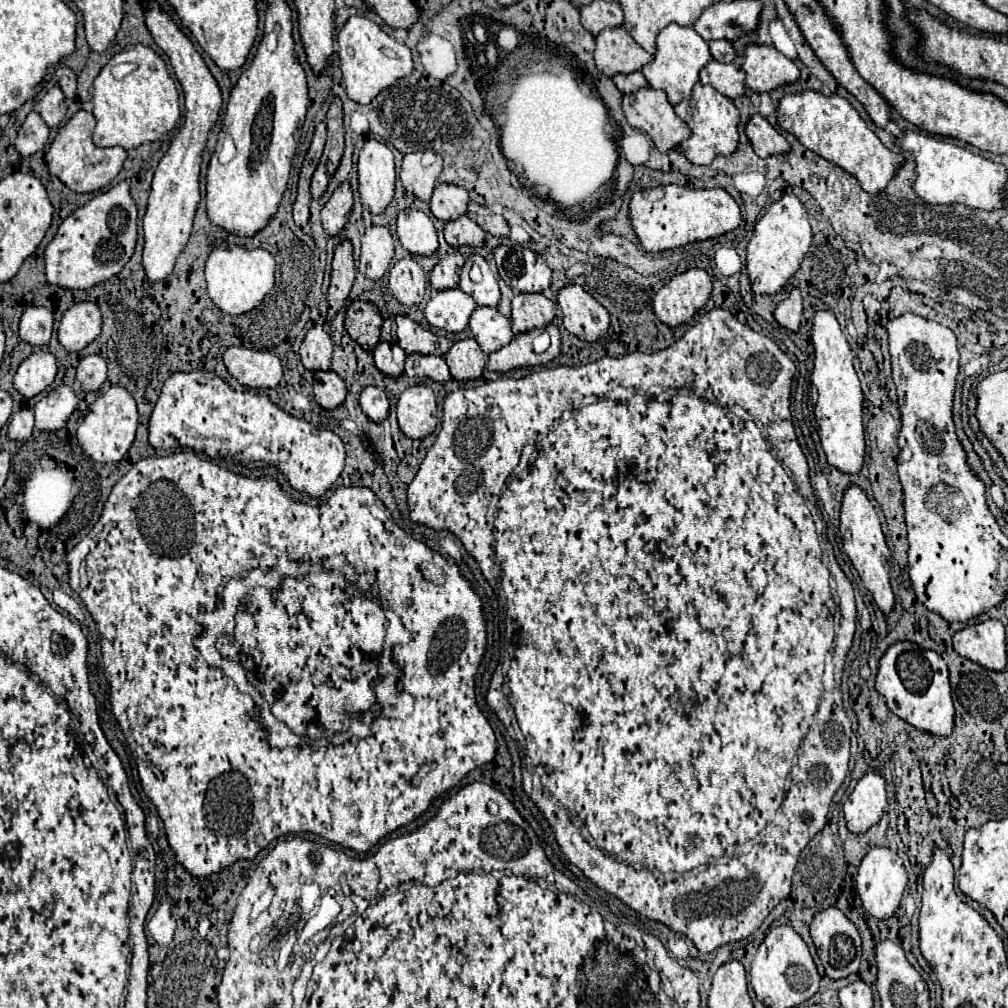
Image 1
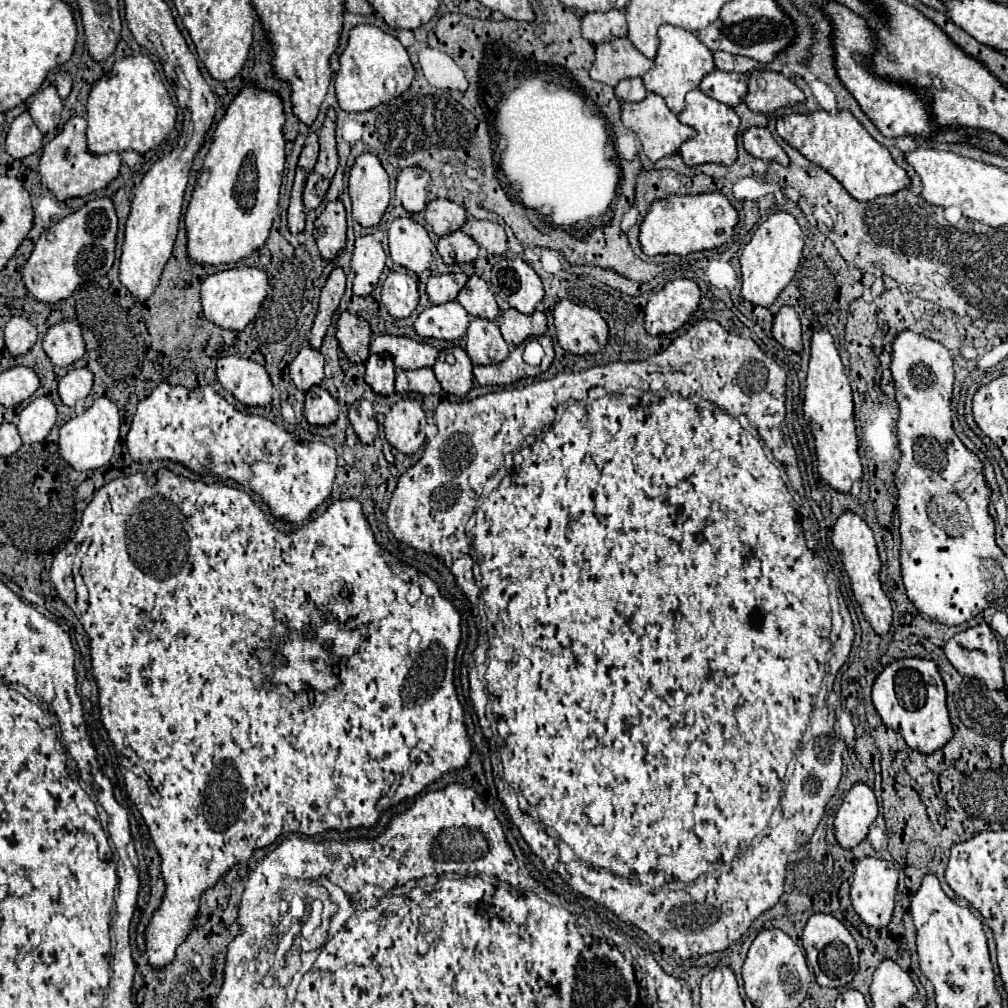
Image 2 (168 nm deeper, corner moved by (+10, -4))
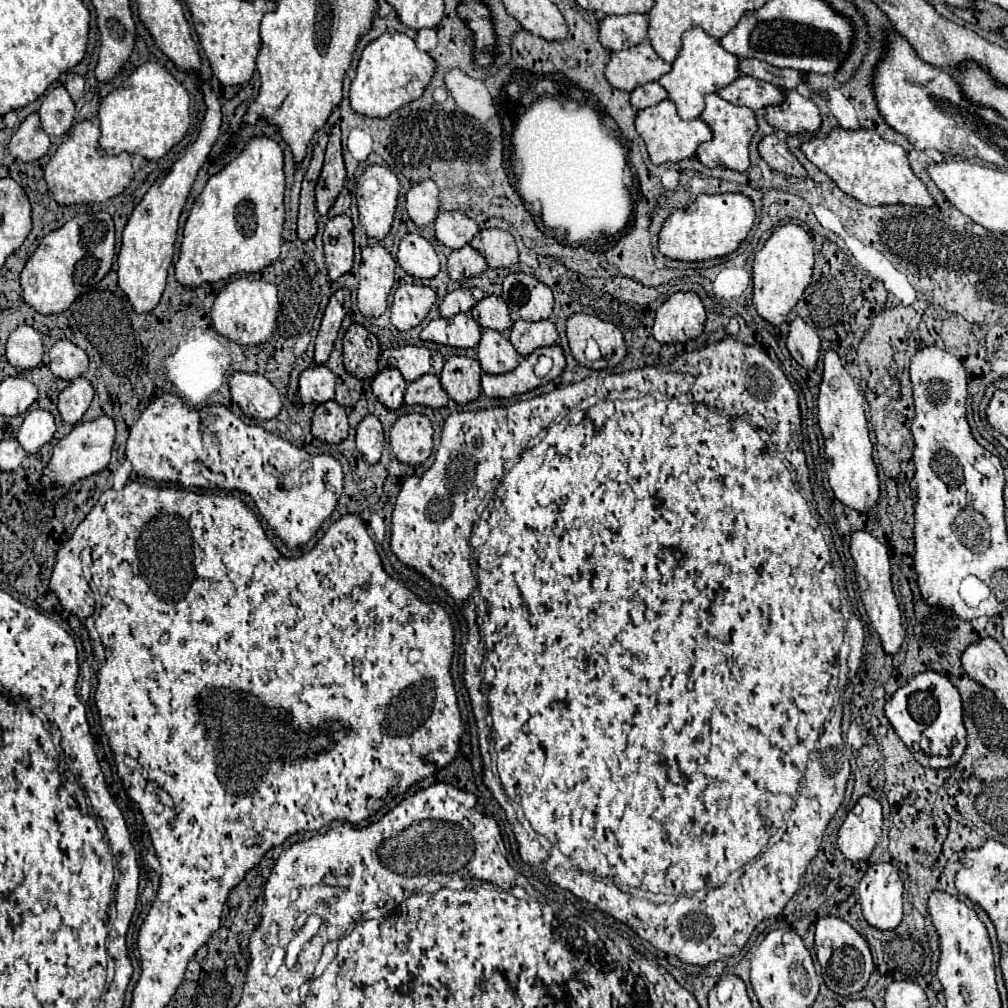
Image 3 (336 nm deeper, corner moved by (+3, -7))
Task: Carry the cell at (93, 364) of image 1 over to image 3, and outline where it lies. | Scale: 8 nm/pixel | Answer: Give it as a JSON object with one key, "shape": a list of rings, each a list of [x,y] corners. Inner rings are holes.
{"shape":[[[83,377],[73,379],[69,383],[69,387],[65,387],[59,393],[59,413],[61,413],[63,421],[65,423],[81,421],[89,403],[93,401],[93,393],[95,393],[95,389],[87,379],[83,379]]]}

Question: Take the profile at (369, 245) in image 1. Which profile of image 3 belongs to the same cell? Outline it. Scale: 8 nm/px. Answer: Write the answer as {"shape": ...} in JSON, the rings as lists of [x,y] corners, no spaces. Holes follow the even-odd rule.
{"shape":[[[369,245],[361,251],[357,307],[365,317],[379,317],[387,309],[387,297],[393,287],[395,261],[381,245]]]}

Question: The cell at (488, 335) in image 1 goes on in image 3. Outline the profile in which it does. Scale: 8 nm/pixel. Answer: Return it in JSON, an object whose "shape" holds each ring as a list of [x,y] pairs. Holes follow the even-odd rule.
{"shape":[[[483,329],[481,341],[477,345],[477,359],[485,373],[499,375],[505,371],[513,371],[521,355],[515,351],[511,341],[503,333],[495,329]]]}

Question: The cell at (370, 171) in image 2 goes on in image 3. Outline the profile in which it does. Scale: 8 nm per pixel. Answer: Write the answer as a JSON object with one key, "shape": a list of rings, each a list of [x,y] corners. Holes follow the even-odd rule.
{"shape":[[[369,165],[357,181],[357,207],[361,227],[369,237],[383,239],[393,223],[399,193],[397,175],[385,165]]]}

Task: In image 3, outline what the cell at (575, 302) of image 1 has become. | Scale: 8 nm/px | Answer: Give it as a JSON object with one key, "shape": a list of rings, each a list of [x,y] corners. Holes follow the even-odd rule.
{"shape":[[[575,313],[567,319],[567,339],[571,353],[577,363],[583,367],[591,369],[605,369],[605,367],[615,367],[627,353],[625,341],[621,331],[609,323],[603,321],[595,315],[585,315],[585,313]],[[587,339],[595,339],[599,349],[601,349],[601,361],[589,361],[585,359],[585,343]]]}

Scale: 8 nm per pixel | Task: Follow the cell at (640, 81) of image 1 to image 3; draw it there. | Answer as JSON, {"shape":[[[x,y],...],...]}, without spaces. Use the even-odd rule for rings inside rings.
{"shape":[[[645,83],[639,85],[637,89],[631,91],[631,105],[635,109],[645,109],[651,105],[657,105],[659,101],[663,101],[667,97],[667,91],[659,85],[659,83]]]}

